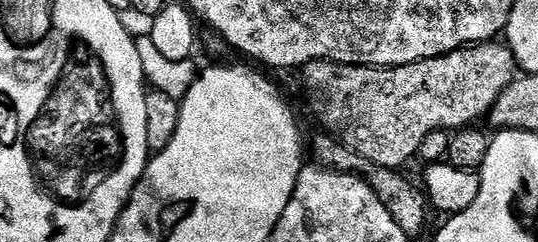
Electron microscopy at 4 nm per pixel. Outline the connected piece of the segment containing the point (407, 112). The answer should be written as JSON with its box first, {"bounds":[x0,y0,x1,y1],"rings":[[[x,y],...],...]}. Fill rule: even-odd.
{"bounds":[302,41,518,169],"rings":[[[489,41],[487,43],[477,43],[471,47],[460,47],[456,51],[451,51],[445,55],[439,55],[433,59],[423,59],[410,65],[401,67],[355,67],[349,63],[336,63],[332,59],[312,59],[309,63],[304,64],[302,68],[304,74],[304,95],[308,98],[308,107],[316,114],[316,119],[321,123],[323,130],[327,134],[337,138],[340,142],[345,143],[354,153],[366,157],[376,167],[390,167],[393,169],[403,168],[403,163],[408,163],[411,159],[415,160],[420,153],[422,140],[425,139],[426,133],[434,133],[443,130],[451,133],[459,128],[475,124],[489,112],[499,95],[508,85],[510,85],[518,75],[516,58],[512,55],[512,50],[503,42]]]}

